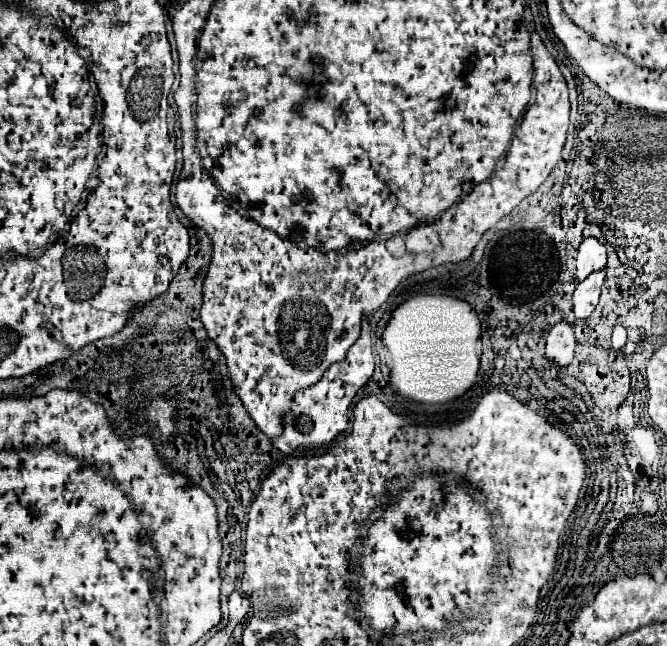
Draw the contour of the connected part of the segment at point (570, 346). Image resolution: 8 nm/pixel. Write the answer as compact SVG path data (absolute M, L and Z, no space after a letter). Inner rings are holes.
M561 321L551 327L547 335L547 349L545 355L549 361L557 361L559 367L567 367L573 359L577 339L573 335L573 325L567 321Z

